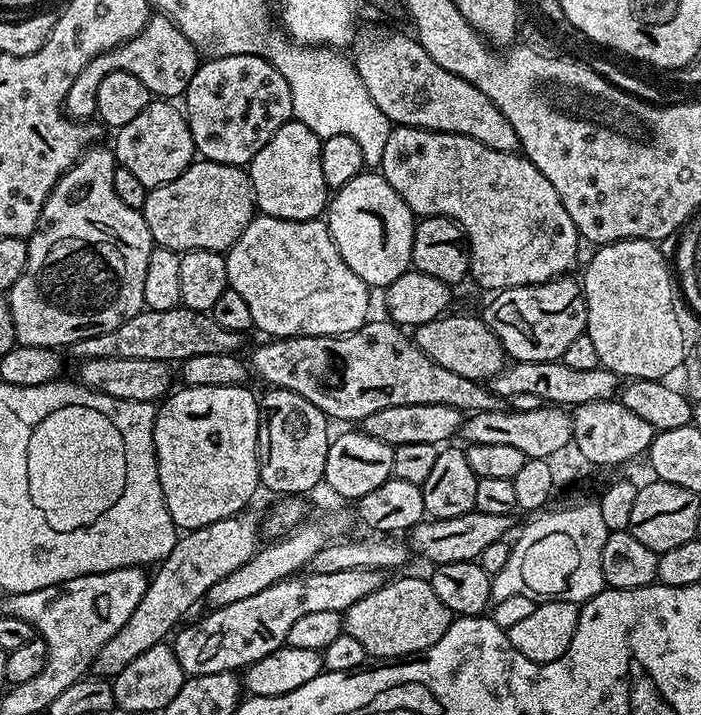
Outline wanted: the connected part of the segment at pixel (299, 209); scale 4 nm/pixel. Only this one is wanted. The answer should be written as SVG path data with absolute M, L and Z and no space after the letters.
M298 119L287 120L258 150L246 171L252 178L256 207L265 216L283 220L315 220L330 203L330 190L322 178L322 141L310 126Z

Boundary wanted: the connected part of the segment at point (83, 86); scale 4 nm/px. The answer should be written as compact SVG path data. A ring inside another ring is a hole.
M163 14L149 15L146 26L137 36L130 38L125 44L112 48L93 58L74 78L74 86L70 86L70 94L64 99L65 113L77 122L88 122L96 116L96 103L98 102L98 86L102 86L102 78L106 74L114 74L118 70L126 70L126 74L134 74L146 85L156 98L180 98L190 86L190 78L198 70L202 57L196 47L182 34L172 19Z

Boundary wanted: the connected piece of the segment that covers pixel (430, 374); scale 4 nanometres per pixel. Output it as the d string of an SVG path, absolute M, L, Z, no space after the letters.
M369 319L356 332L346 336L285 336L272 338L268 344L260 344L252 352L250 368L256 372L272 388L285 388L294 394L302 394L306 402L314 402L324 415L336 420L356 420L362 422L370 414L378 414L378 410L386 410L386 406L454 406L459 412L472 413L470 394L466 392L462 374L454 374L454 370L446 370L446 366L438 366L417 346L415 339L401 325L393 324L391 319Z

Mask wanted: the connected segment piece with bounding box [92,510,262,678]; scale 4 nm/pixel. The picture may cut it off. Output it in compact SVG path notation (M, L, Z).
M245 510L230 518L210 522L210 526L185 531L177 539L174 550L170 550L168 557L161 560L153 571L157 572L151 573L146 594L142 602L138 602L138 610L130 614L130 622L126 622L126 626L122 626L122 630L118 630L118 634L114 634L114 638L110 638L96 655L93 673L102 678L115 678L123 668L130 666L130 662L134 662L134 658L138 658L138 654L161 643L164 635L168 631L171 633L181 623L179 620L205 599L207 591L216 582L250 561L262 544L260 528L262 532L261 517L259 520L252 510Z

